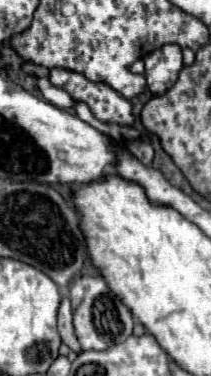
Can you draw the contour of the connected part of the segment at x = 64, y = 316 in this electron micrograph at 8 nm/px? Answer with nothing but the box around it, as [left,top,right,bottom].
[57,294,82,353]

